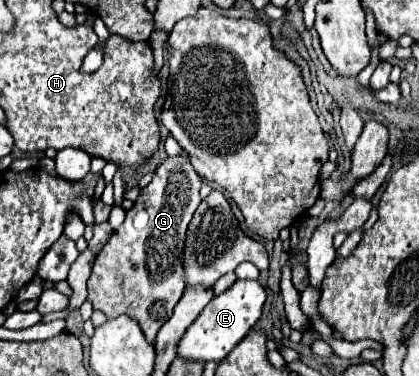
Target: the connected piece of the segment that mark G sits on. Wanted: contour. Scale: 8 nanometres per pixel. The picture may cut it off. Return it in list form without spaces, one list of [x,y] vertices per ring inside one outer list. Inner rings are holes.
[[[184,153],[168,155],[154,171],[150,185],[142,189],[134,207],[126,213],[122,227],[112,233],[96,257],[88,279],[88,301],[92,301],[94,309],[104,311],[108,319],[122,313],[138,319],[142,333],[150,341],[170,319],[184,293],[182,247],[186,227],[202,201],[198,193],[200,185],[202,179]]]

